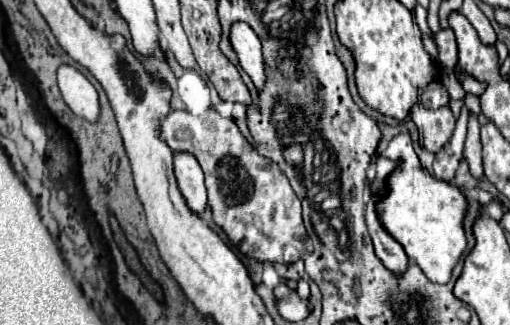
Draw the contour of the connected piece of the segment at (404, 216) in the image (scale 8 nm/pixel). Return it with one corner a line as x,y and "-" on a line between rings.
408,133
396,135
388,147
380,153
400,165
386,177
376,213
382,227
404,247
410,261
414,261
424,275
434,283
446,283
450,273
466,249
466,237
462,219
466,215
466,197
450,183
434,179
420,167
420,161
412,149

